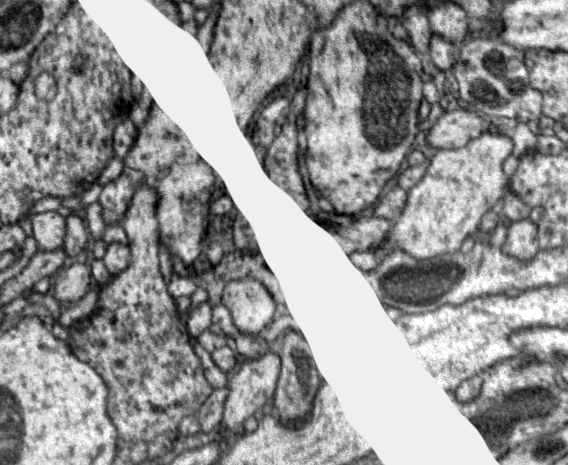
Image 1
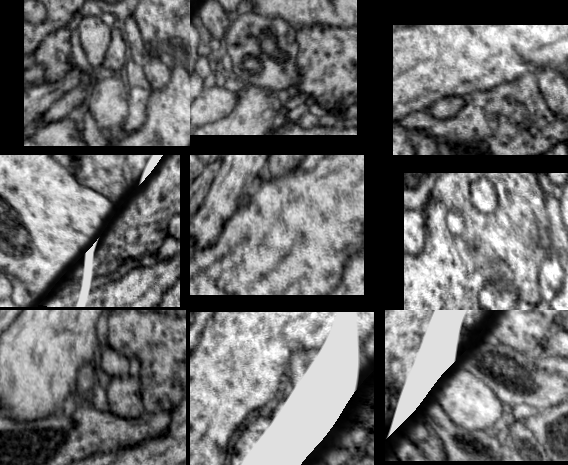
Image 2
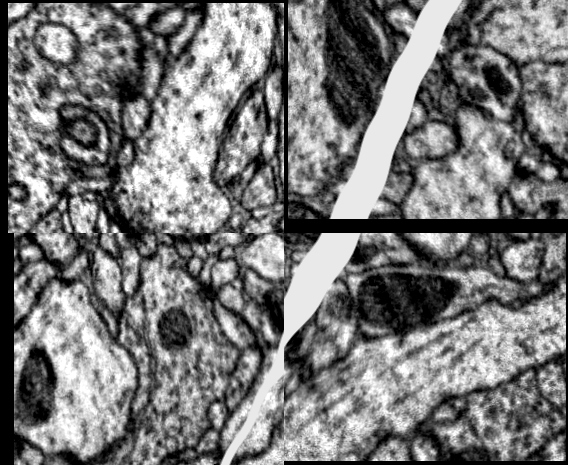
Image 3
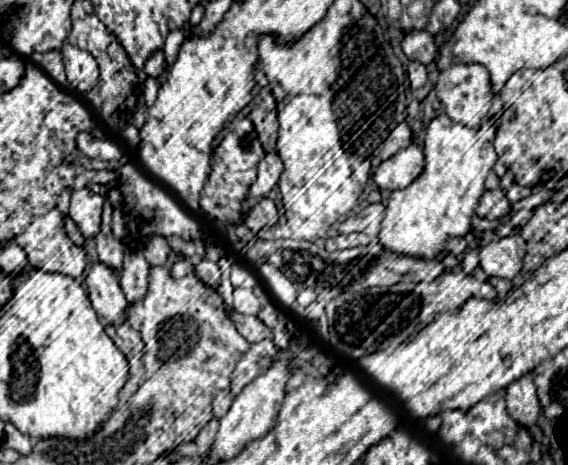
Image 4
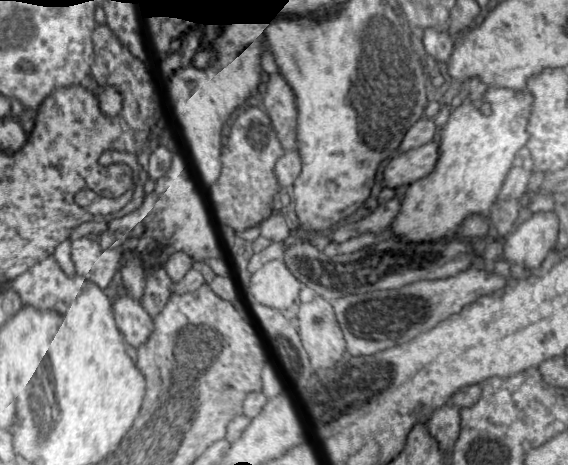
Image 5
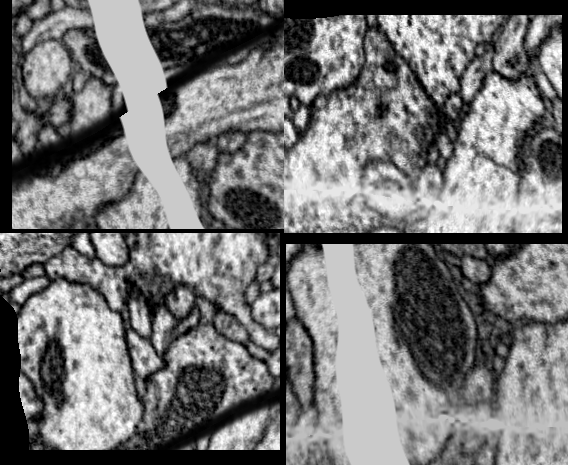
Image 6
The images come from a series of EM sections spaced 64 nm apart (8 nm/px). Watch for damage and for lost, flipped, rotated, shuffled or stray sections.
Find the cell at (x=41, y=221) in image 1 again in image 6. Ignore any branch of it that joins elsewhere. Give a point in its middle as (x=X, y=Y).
(x=112, y=249)

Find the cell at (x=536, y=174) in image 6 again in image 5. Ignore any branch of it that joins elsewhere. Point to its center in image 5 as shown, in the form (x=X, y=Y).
(x=243, y=197)

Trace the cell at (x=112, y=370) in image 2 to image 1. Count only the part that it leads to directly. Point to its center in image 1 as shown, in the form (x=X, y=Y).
(x=513, y=206)

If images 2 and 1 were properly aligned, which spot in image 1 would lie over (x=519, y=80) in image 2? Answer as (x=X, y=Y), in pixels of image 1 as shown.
(x=528, y=354)

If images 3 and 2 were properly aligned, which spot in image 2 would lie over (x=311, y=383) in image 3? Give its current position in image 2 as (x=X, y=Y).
(x=277, y=178)

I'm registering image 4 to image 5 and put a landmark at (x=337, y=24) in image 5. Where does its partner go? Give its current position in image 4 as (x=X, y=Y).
(x=316, y=26)

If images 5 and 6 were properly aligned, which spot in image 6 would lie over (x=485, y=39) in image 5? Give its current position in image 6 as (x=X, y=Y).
(x=525, y=268)

